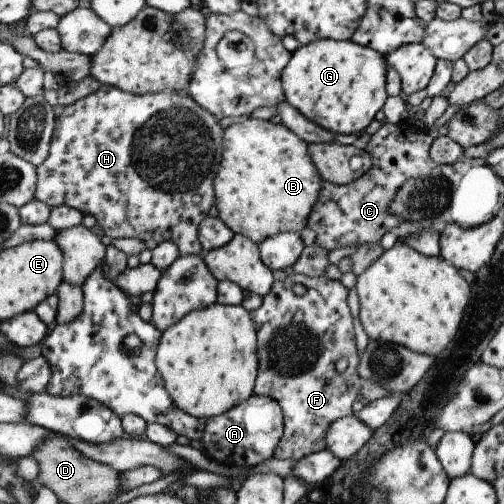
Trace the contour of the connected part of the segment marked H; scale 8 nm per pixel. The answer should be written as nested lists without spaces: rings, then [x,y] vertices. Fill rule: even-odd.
[[[101,83],[95,92],[73,102],[73,104],[69,104],[69,106],[65,106],[61,114],[54,120],[53,136],[50,137],[47,157],[36,168],[33,199],[47,204],[50,208],[66,205],[68,208],[77,210],[82,215],[92,216],[96,219],[96,224],[99,225],[103,234],[111,240],[141,240],[145,244],[145,249],[149,251],[155,248],[157,244],[169,240],[169,242],[175,244],[179,255],[201,255],[201,248],[199,248],[199,240],[197,238],[197,224],[207,216],[209,208],[214,206],[212,181],[215,174],[217,174],[217,170],[219,170],[219,162],[221,162],[221,134],[223,134],[223,130],[219,128],[217,123],[215,118],[209,115],[209,112],[200,108],[191,98],[188,98],[185,91],[133,95]]]

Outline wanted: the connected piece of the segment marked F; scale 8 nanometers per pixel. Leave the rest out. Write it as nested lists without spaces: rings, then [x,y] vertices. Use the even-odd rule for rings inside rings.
[[[298,273],[289,274],[281,280],[273,280],[271,288],[269,288],[269,293],[265,294],[263,297],[261,306],[257,310],[251,310],[248,312],[251,322],[256,331],[256,363],[257,363],[257,376],[255,376],[255,381],[253,384],[253,393],[255,395],[262,395],[275,400],[279,404],[279,409],[281,410],[283,416],[283,426],[282,426],[282,436],[279,442],[277,442],[277,447],[275,448],[272,458],[277,460],[289,459],[297,461],[309,454],[314,454],[315,452],[320,452],[325,449],[325,430],[329,428],[329,424],[332,421],[338,420],[339,418],[344,418],[352,415],[351,405],[355,398],[360,394],[359,388],[362,386],[362,380],[357,376],[356,367],[358,362],[357,349],[355,346],[355,338],[353,334],[352,318],[349,313],[349,308],[346,304],[346,298],[348,295],[348,290],[343,288],[339,281],[329,280],[327,277],[317,276],[317,278],[310,278],[309,276],[302,276]],[[339,358],[345,358],[347,362],[347,368],[341,372],[335,370],[335,362]]]

